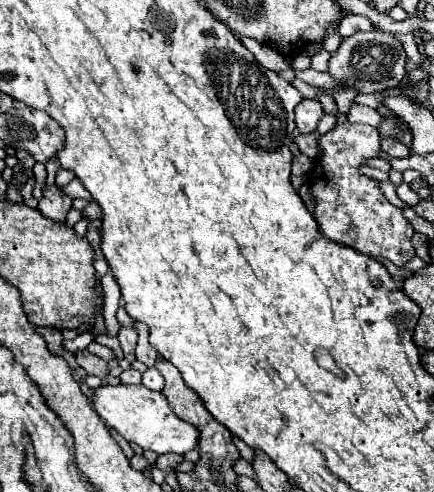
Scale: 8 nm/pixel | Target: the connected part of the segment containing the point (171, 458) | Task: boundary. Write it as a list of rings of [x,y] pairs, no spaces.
[[[160,454],[156,458],[154,466],[160,468],[160,470],[164,470],[164,472],[174,472],[174,468],[180,464],[180,460],[182,460],[180,454]]]

